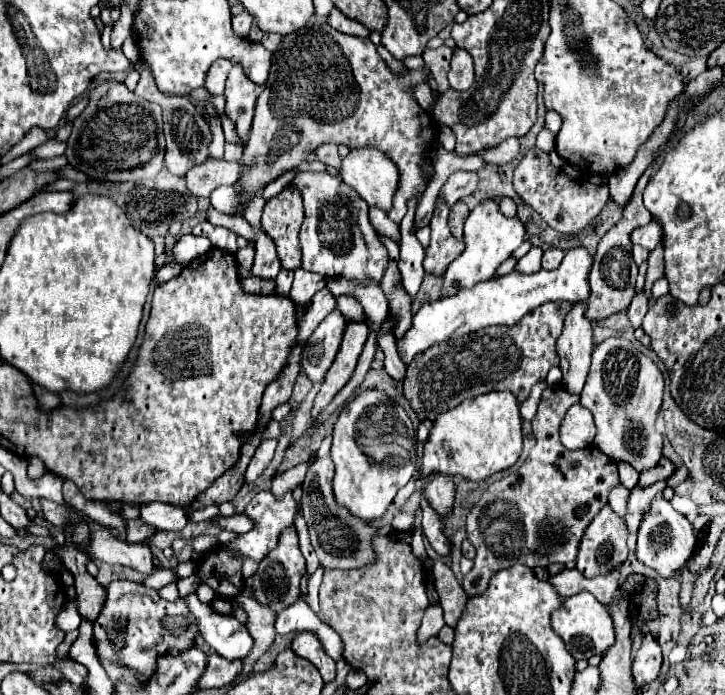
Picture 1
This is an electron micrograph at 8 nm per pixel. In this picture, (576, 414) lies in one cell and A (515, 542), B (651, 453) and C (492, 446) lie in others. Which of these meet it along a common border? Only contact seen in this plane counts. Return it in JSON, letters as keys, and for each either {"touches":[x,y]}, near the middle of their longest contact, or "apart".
{"A":{"touches":[560,437]},"B":{"touches":[593,419]},"C":"apart"}

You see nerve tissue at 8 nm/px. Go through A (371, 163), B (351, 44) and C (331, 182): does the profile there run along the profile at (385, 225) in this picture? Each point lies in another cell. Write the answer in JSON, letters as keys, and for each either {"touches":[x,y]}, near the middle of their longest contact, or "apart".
{"A":{"touches":[379,208]},"B":{"touches":[390,219]},"C":{"touches":[372,223]}}

